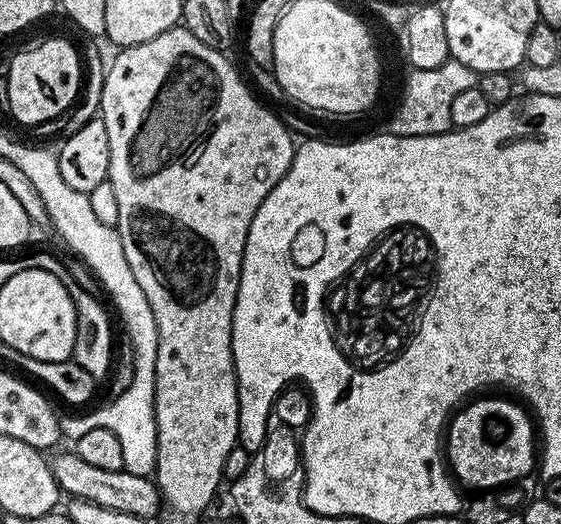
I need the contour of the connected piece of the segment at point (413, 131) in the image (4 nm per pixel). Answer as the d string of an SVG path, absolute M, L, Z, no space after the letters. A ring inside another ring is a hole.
M449 59L443 62L443 66L435 66L435 70L413 70L405 80L405 93L389 120L388 131L395 136L430 136L431 134L443 134L453 128L451 122L451 101L454 100L462 90L471 90L478 87L478 73L471 70L471 66L463 66L463 62Z

